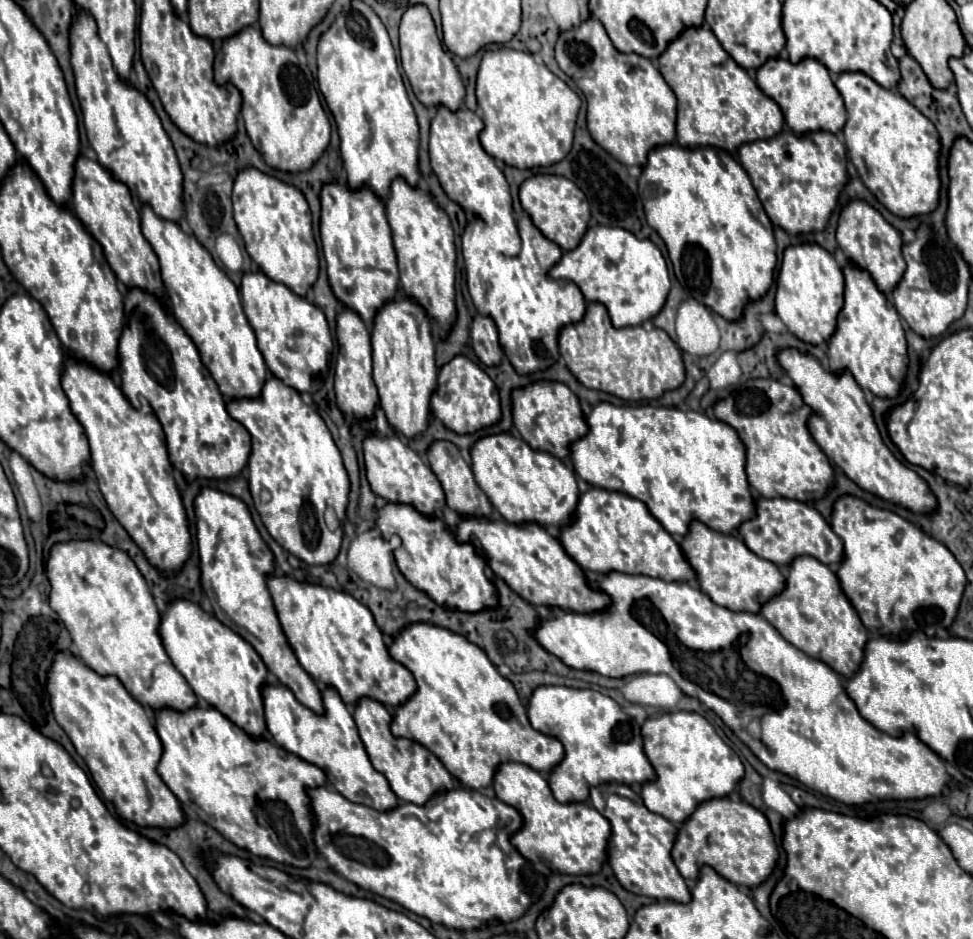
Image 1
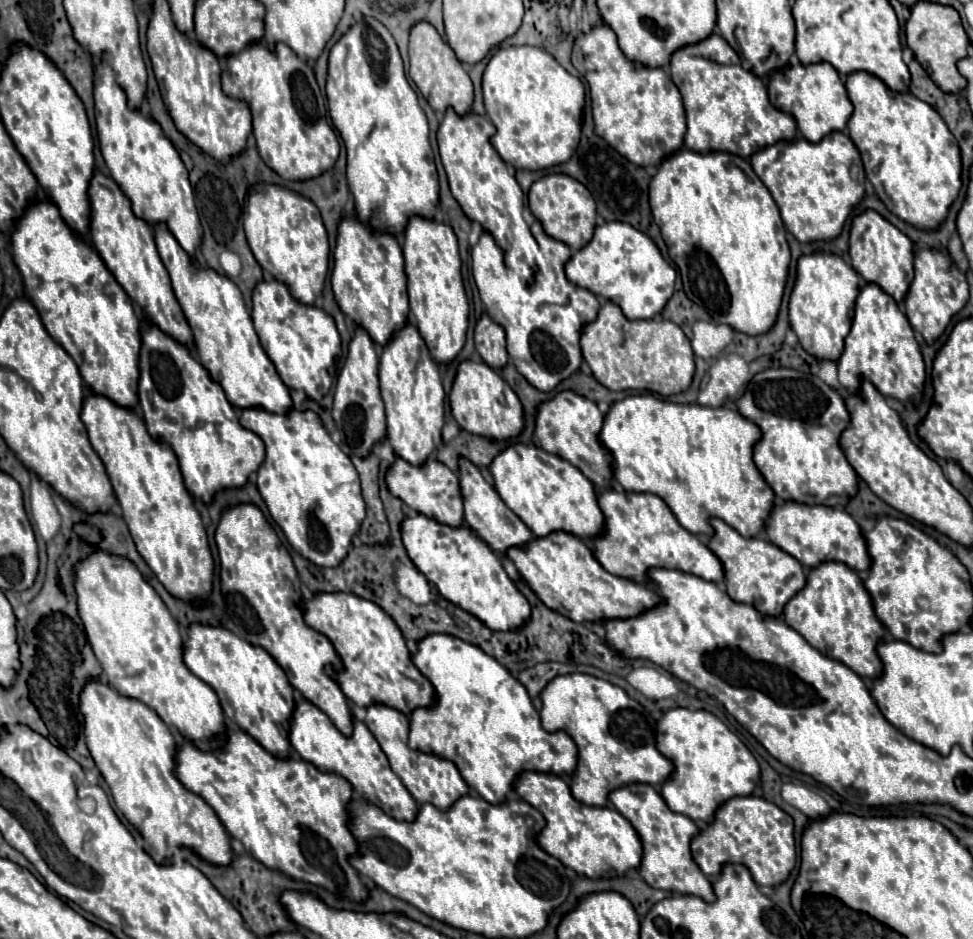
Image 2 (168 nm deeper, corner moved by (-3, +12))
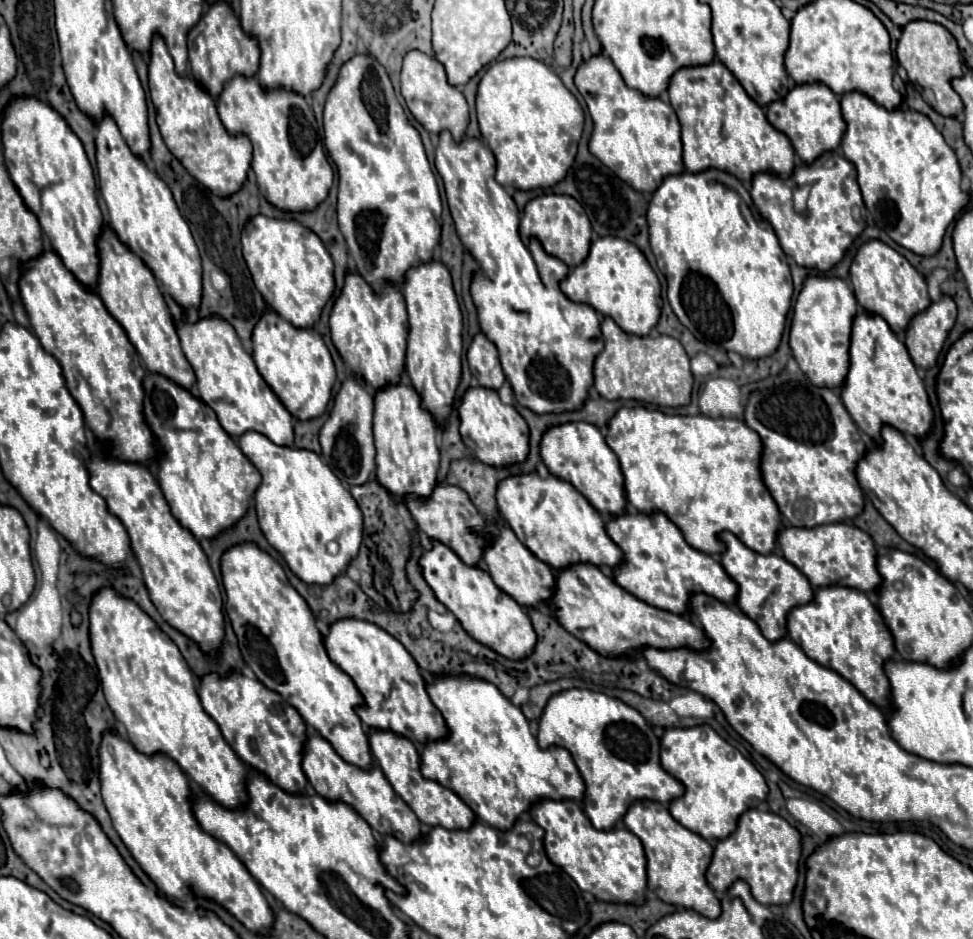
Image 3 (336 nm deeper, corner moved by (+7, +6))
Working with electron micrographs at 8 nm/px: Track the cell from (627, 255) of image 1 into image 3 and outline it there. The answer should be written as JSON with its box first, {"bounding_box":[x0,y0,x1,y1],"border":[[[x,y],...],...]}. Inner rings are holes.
{"bounding_box":[560,237,660,335],"border":[[[600,237],[592,243],[584,263],[574,267],[560,283],[568,299],[576,303],[588,303],[604,317],[612,317],[626,333],[648,335],[660,319],[660,281],[652,271],[642,251],[618,237]]]}

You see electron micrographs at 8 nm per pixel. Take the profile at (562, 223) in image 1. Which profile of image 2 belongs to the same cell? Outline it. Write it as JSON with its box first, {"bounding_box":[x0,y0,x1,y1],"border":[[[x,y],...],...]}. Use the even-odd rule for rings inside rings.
{"bounding_box":[528,173,596,251],"border":[[[562,173],[540,177],[538,181],[532,183],[528,191],[528,205],[550,237],[564,241],[574,251],[580,249],[580,245],[586,245],[588,237],[592,237],[592,229],[596,227],[596,203],[590,191],[574,177]]]}

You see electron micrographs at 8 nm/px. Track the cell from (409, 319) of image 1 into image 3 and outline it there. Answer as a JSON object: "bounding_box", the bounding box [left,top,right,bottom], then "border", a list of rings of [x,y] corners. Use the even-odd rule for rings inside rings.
{"bounding_box":[374,383,438,497],"border":[[[408,383],[390,385],[374,397],[374,445],[376,445],[376,479],[390,493],[398,497],[416,495],[428,497],[436,487],[438,473],[438,445],[436,421],[420,407],[420,395]]]}

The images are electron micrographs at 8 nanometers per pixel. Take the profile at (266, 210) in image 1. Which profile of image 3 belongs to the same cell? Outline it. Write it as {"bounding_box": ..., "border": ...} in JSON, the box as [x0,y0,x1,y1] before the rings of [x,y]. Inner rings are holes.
{"bounding_box":[242,215,336,329],"border":[[[258,215],[242,231],[242,253],[256,289],[272,311],[298,329],[314,327],[336,289],[334,263],[320,237],[294,219],[266,219]]]}

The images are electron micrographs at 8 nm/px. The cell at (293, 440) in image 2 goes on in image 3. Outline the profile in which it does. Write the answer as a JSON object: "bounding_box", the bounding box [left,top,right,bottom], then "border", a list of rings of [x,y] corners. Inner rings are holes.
{"bounding_box":[236,431,362,585],"border":[[[254,431],[238,437],[236,443],[262,475],[254,501],[264,537],[300,581],[330,585],[358,557],[362,543],[362,513],[358,511],[358,503],[354,503],[354,497],[338,483],[330,467],[312,451],[278,447]],[[330,541],[338,543],[336,553],[328,553]]]}

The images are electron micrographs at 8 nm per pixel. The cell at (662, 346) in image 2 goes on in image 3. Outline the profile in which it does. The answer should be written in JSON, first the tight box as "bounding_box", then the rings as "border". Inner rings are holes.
{"bounding_box":[594,317,694,407],"border":[[[610,317],[602,321],[604,349],[594,361],[594,387],[604,399],[636,399],[658,407],[688,405],[694,377],[682,343],[668,335],[638,337],[622,331]]]}

